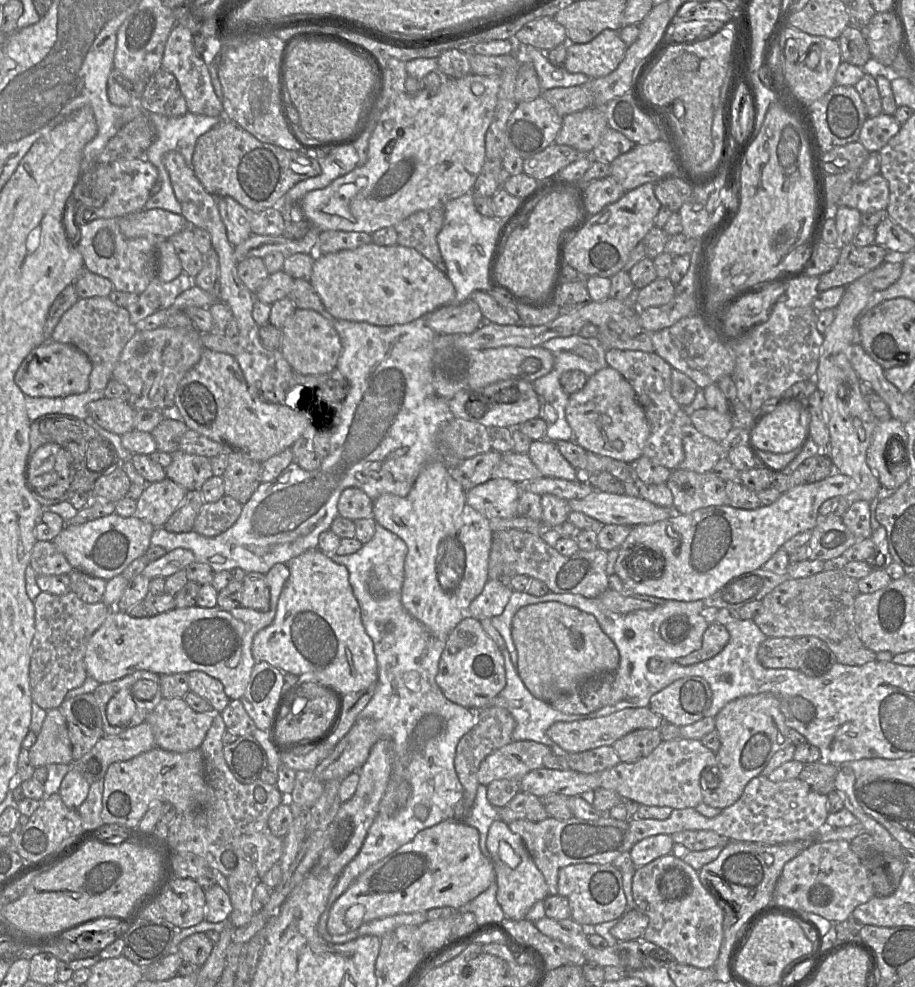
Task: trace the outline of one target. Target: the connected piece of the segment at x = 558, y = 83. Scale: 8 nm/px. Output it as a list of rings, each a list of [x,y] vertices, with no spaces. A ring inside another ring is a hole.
[[[517,46],[517,57],[522,57],[522,62],[529,61],[534,66],[540,87],[543,90],[549,90],[556,87],[571,87],[587,83],[590,78],[583,73],[570,73],[564,67],[556,67],[550,63],[546,52],[543,52],[533,46]]]

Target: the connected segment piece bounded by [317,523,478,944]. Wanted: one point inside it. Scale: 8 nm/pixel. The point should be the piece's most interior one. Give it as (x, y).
(408, 708)

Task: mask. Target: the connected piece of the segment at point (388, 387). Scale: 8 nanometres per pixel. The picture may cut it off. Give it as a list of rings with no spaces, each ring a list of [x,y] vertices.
[[[326,309],[319,313],[331,322],[339,334],[342,352],[335,373],[349,383],[349,391],[340,408],[328,410],[325,428],[328,428],[330,451],[322,459],[320,467],[306,471],[293,461],[275,480],[262,482],[252,497],[243,504],[235,524],[215,537],[205,537],[193,530],[172,533],[166,531],[163,525],[153,531],[151,546],[161,546],[167,552],[176,548],[188,549],[193,552],[197,562],[208,564],[215,573],[241,568],[246,573],[258,572],[265,575],[275,564],[287,563],[308,550],[318,548],[319,535],[328,530],[338,516],[338,500],[345,489],[359,488],[372,501],[382,494],[405,497],[428,463],[443,462],[452,468],[461,462],[439,445],[439,431],[453,419],[453,415],[448,401],[438,397],[433,388],[436,354],[433,340],[437,333],[429,327],[427,315],[406,324],[378,326],[338,319]]]

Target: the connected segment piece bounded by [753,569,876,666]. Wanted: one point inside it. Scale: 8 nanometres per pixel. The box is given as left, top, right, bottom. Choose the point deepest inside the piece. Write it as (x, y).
(823, 605)

